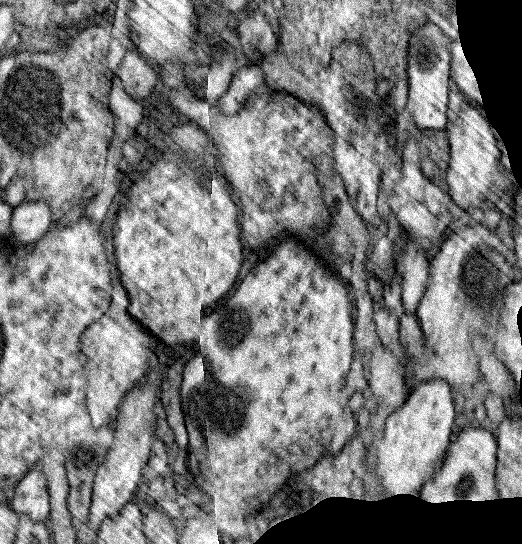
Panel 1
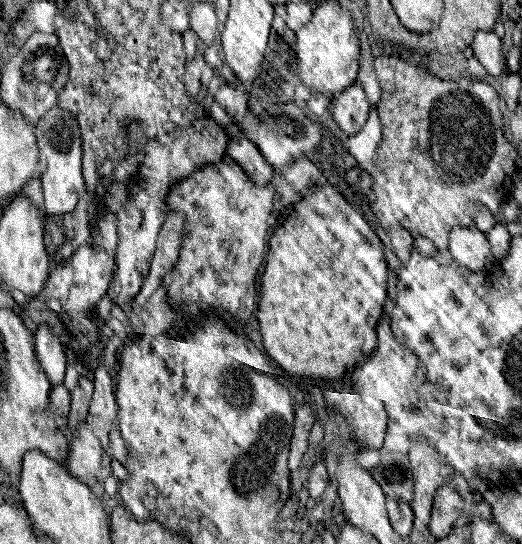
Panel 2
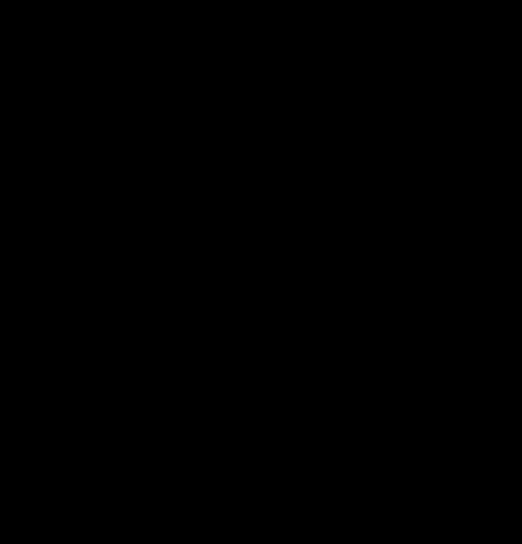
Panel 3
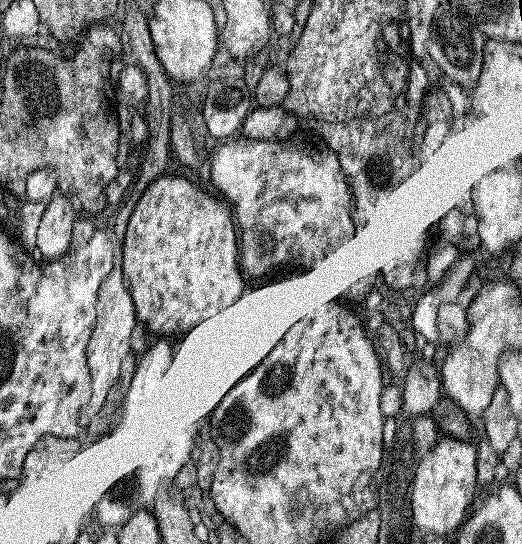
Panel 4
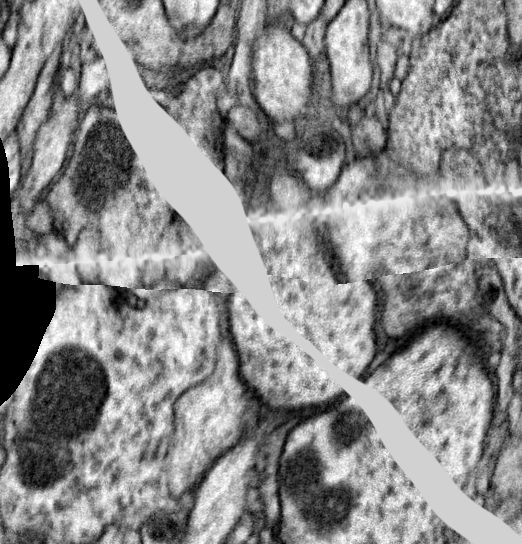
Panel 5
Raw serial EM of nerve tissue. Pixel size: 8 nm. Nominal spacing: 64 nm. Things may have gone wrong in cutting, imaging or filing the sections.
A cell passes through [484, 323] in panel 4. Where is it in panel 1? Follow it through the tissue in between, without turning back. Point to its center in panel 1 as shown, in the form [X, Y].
[463, 299]

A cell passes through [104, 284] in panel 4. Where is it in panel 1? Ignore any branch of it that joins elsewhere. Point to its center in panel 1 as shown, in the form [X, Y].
[116, 348]

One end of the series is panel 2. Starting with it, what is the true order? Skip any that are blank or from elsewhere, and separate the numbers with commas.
2, 1, 5, 4

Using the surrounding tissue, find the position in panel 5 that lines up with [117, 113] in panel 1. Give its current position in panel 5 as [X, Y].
[229, 153]

